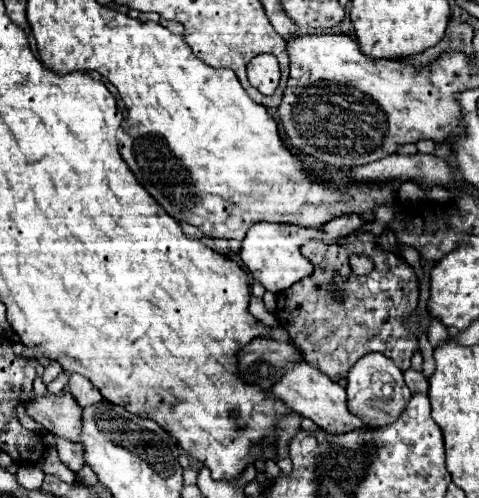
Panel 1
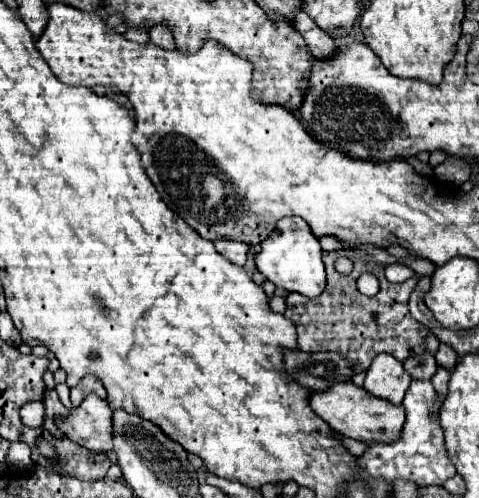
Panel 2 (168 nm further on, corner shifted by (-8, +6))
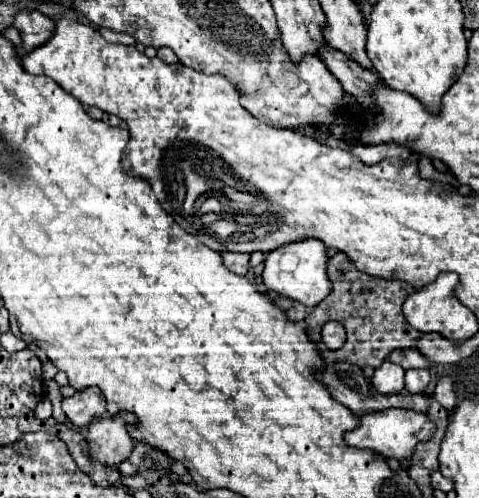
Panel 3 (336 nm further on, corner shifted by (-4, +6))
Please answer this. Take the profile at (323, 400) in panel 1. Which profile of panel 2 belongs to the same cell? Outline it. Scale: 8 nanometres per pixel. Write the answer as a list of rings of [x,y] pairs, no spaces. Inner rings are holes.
[[[336,382],[326,390],[312,390],[308,396],[312,410],[330,424],[330,428],[342,436],[360,440],[360,442],[392,442],[400,436],[400,426],[404,424],[404,408],[388,406],[388,402],[380,402],[380,398],[368,398],[362,388],[352,382]]]

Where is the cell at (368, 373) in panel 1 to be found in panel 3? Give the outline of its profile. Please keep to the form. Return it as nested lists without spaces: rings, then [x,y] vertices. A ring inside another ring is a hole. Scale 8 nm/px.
[[[384,362],[380,368],[374,370],[372,386],[380,394],[396,394],[404,388],[404,368],[392,362]]]

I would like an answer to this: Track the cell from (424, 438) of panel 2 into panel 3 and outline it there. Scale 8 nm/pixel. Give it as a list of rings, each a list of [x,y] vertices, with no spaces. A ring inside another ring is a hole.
[[[424,368],[406,372],[406,390],[412,390],[414,394],[416,392],[424,392],[428,382],[430,382],[430,372],[424,370]]]

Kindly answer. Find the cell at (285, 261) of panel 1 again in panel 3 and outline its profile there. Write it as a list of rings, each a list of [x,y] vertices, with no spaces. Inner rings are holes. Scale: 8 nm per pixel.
[[[304,240],[304,242],[294,242],[294,244],[286,244],[270,254],[266,254],[266,268],[262,272],[264,284],[278,292],[280,296],[292,298],[302,302],[304,306],[316,306],[320,304],[332,290],[332,282],[328,278],[328,254],[326,254],[326,246],[320,240]]]

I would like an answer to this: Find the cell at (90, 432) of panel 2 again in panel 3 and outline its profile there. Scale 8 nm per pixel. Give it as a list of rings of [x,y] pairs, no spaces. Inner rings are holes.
[[[118,414],[116,418],[104,416],[88,426],[90,458],[104,466],[118,466],[128,460],[134,450],[134,440],[126,426],[136,424],[132,414]]]

